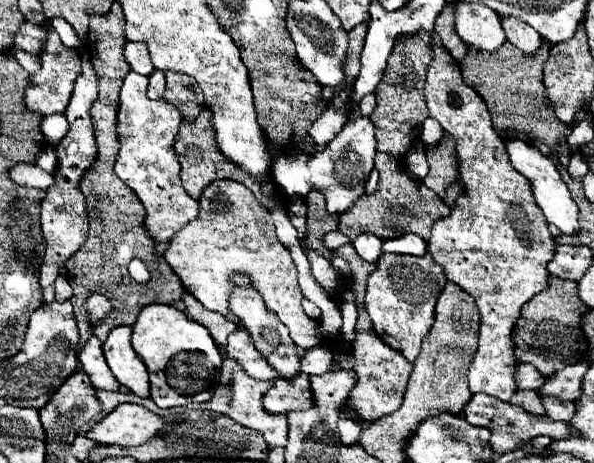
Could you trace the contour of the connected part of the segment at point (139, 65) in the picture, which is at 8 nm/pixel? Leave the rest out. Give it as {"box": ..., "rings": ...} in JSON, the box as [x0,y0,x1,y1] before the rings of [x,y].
{"box":[125,42,155,76],"rings":[[[129,42],[125,46],[125,60],[131,64],[131,70],[135,70],[143,76],[151,76],[155,70],[151,56],[149,56],[149,50],[143,42]]]}

